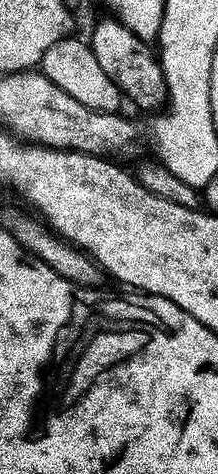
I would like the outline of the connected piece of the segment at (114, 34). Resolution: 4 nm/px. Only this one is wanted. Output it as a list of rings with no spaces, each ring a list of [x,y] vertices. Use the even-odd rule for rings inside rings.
[[[106,17],[92,28],[91,38],[89,37],[93,56],[97,56],[97,64],[101,64],[105,76],[109,76],[109,80],[113,80],[113,84],[117,84],[117,88],[126,101],[128,98],[129,101],[136,102],[141,109],[151,110],[147,112],[158,111],[166,103],[167,85],[156,51],[152,47],[150,50],[147,47],[150,45],[134,34],[118,18]]]

